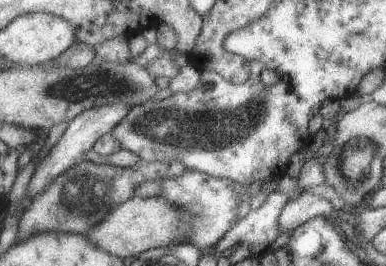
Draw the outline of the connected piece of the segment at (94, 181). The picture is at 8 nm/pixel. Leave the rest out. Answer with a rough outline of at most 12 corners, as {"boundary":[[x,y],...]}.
{"boundary":[[80,159],[31,197],[16,237],[86,235],[142,181],[180,162]]}

